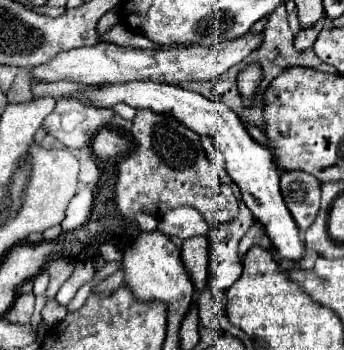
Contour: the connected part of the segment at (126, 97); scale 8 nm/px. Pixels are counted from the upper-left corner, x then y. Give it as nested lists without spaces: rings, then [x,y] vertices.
[[[158,82],[90,84],[90,86],[82,86],[78,92],[72,92],[68,98],[76,98],[76,100],[80,100],[88,106],[96,106],[96,108],[112,108],[120,102],[126,102],[128,106],[132,106],[136,110],[152,110],[156,114],[172,116],[186,128],[194,130],[196,134],[210,136],[218,144],[218,148],[224,156],[224,162],[226,162],[228,176],[234,180],[234,184],[238,184],[244,204],[250,208],[254,220],[258,224],[262,224],[272,246],[276,248],[282,268],[288,270],[290,266],[296,266],[304,258],[306,250],[304,250],[304,244],[300,238],[300,230],[298,230],[294,218],[290,216],[290,210],[286,208],[280,188],[278,188],[280,172],[278,172],[274,154],[266,146],[260,146],[258,142],[252,140],[252,136],[248,134],[248,130],[244,128],[244,124],[240,122],[236,112],[232,112],[226,104],[208,100],[198,92],[184,90],[174,84],[158,84]]]

